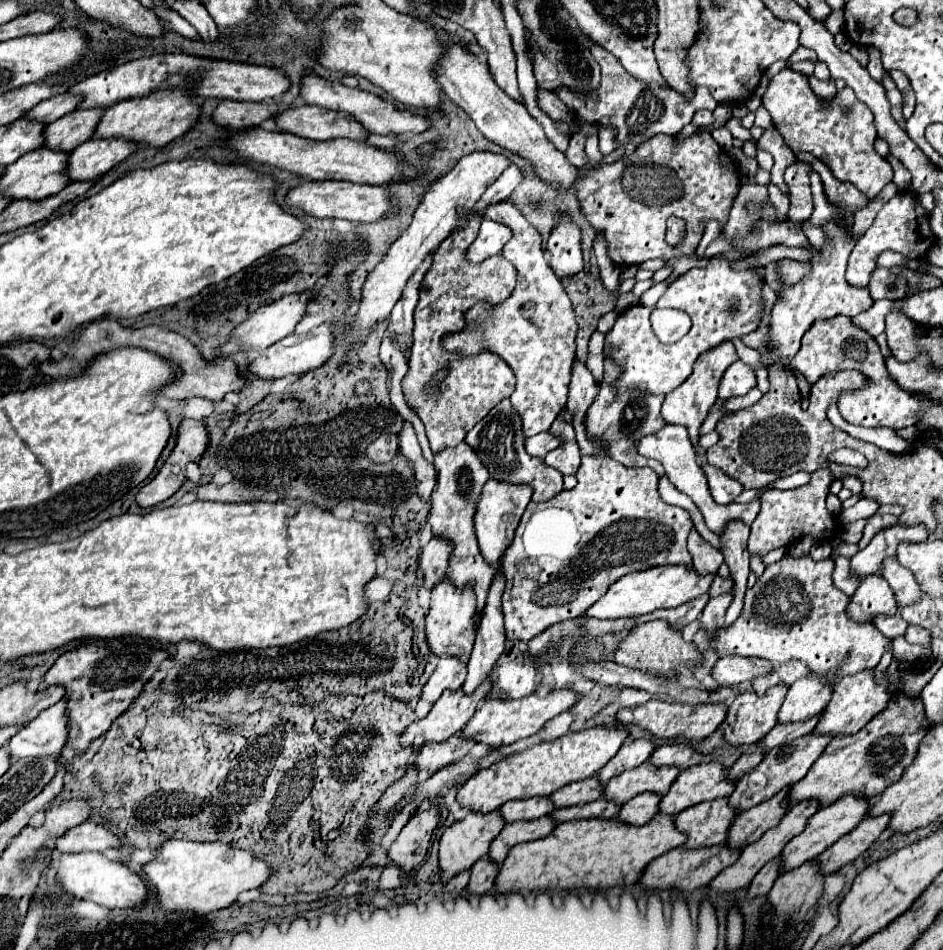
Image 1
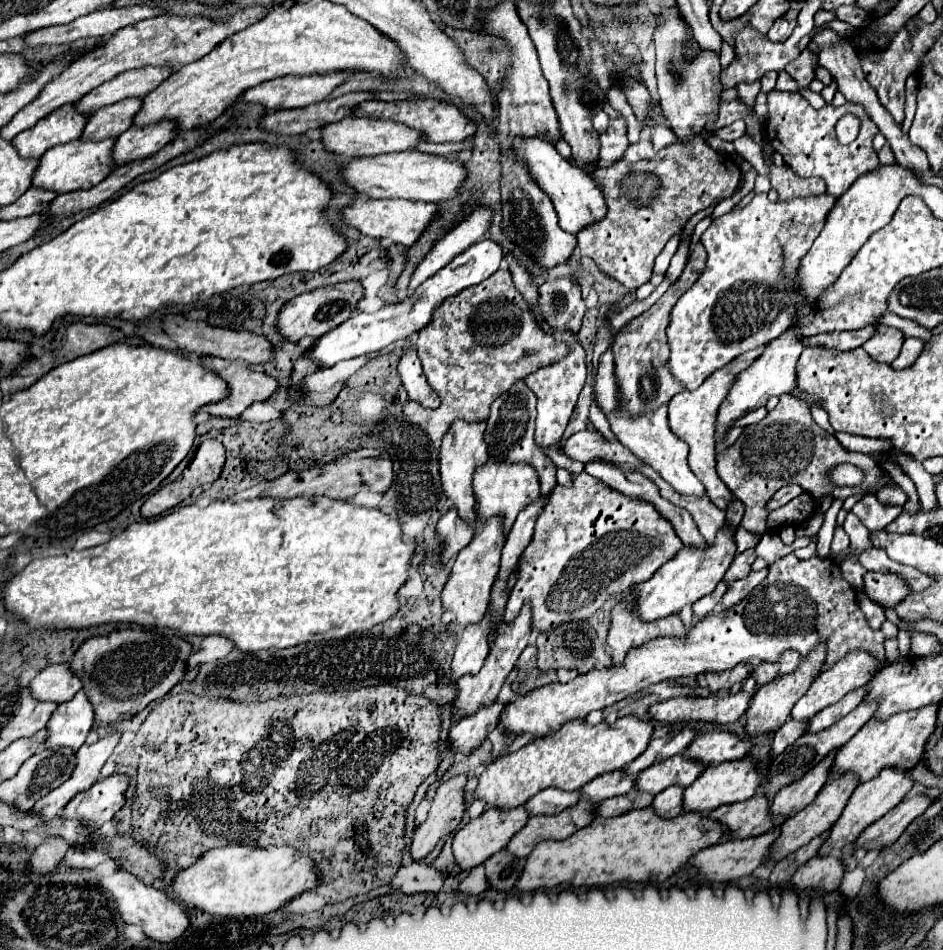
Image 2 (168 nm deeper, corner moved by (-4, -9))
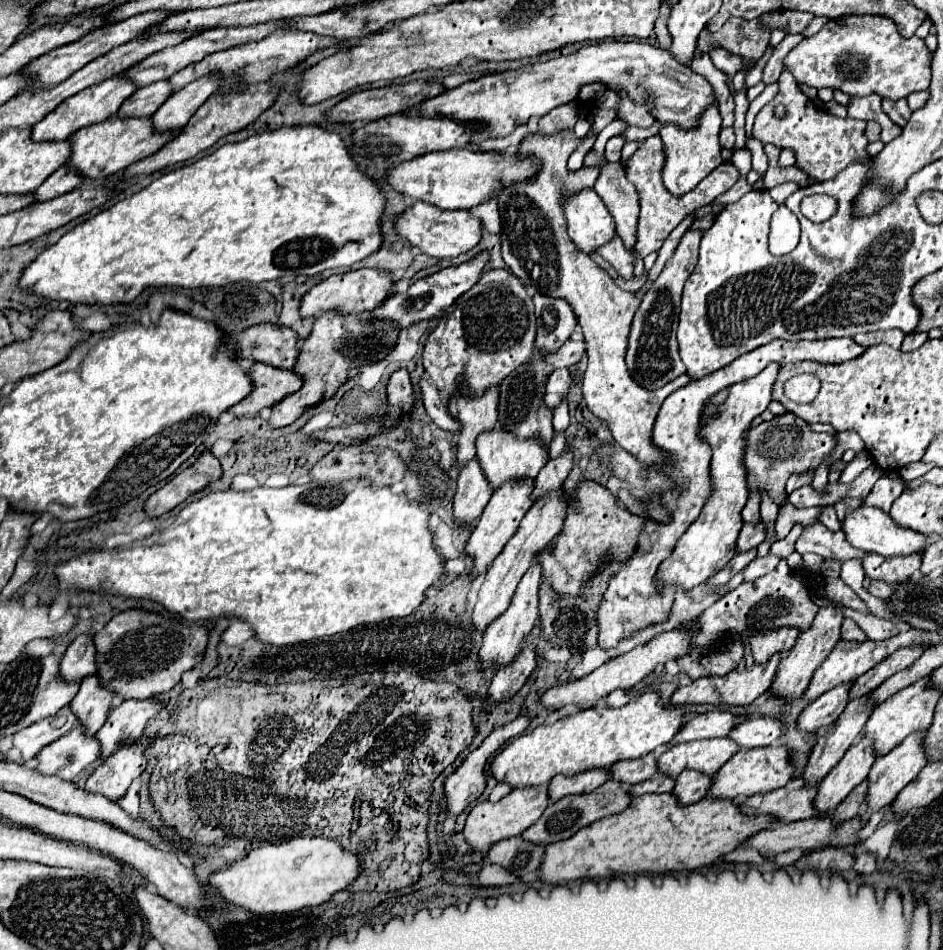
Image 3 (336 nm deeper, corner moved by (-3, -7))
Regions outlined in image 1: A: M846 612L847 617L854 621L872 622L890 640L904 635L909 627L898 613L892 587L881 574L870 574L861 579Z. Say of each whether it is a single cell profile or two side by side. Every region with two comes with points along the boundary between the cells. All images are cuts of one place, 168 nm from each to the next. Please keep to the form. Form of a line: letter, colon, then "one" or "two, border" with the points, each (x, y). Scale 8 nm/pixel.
A: two, border (897, 613), (890, 615), (879, 614), (872, 621)

